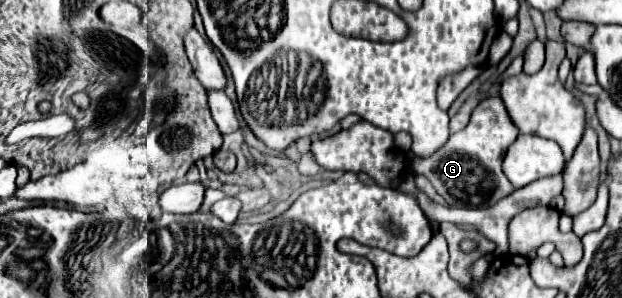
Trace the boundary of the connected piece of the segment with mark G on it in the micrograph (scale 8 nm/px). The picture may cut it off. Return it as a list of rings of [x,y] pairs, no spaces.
[[[500,96],[484,98],[472,112],[468,126],[450,134],[448,142],[430,158],[418,158],[408,152],[410,170],[430,180],[436,192],[454,208],[486,208],[514,192],[514,186],[502,172],[506,148],[518,138],[518,128],[510,120]]]

